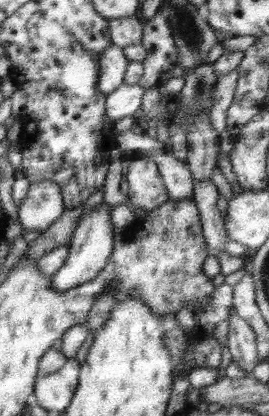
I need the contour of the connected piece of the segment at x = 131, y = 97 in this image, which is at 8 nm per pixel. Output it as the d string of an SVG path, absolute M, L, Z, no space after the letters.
M122 84L106 97L106 112L111 119L135 116L140 112L144 87L140 84Z

